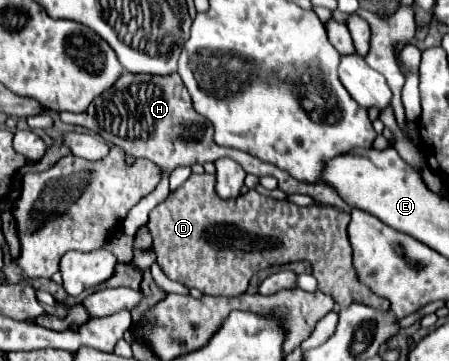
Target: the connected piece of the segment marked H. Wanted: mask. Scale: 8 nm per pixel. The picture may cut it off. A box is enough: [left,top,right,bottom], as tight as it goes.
[61,72,351,236]

